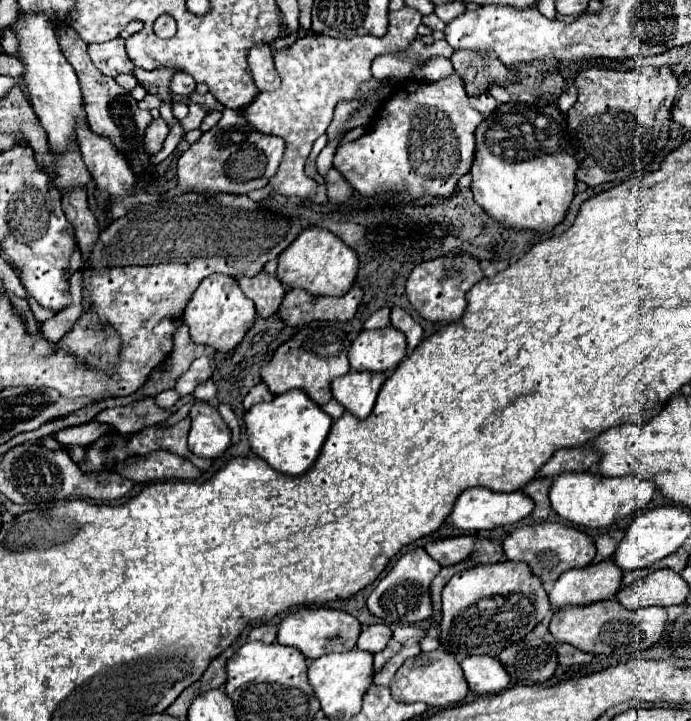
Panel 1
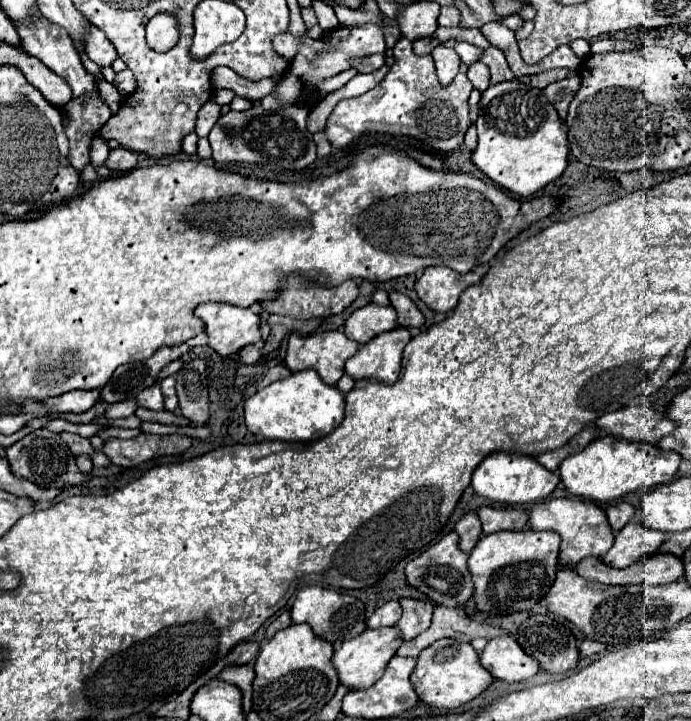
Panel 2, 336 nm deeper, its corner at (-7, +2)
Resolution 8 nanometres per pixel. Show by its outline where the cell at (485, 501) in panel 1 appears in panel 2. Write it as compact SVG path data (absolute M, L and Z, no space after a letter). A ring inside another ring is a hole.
M496 451L490 453L474 471L472 475L472 487L478 495L492 499L496 503L516 505L516 503L530 503L548 497L560 481L558 473L550 473L544 469L544 465L538 465L538 461L530 455L522 453L510 453L510 451Z

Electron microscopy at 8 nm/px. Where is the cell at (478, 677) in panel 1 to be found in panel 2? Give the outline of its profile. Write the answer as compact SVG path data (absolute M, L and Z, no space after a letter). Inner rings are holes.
M512 635L490 639L480 655L480 663L496 677L508 683L530 679L540 671L538 661L530 659Z

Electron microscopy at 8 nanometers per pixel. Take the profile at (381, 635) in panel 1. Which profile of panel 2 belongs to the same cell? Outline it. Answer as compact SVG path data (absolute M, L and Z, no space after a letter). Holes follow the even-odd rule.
M388 601L384 603L382 607L378 607L370 619L366 621L370 629L378 629L378 627L390 627L390 625L396 625L398 619L402 615L402 607L398 601Z

